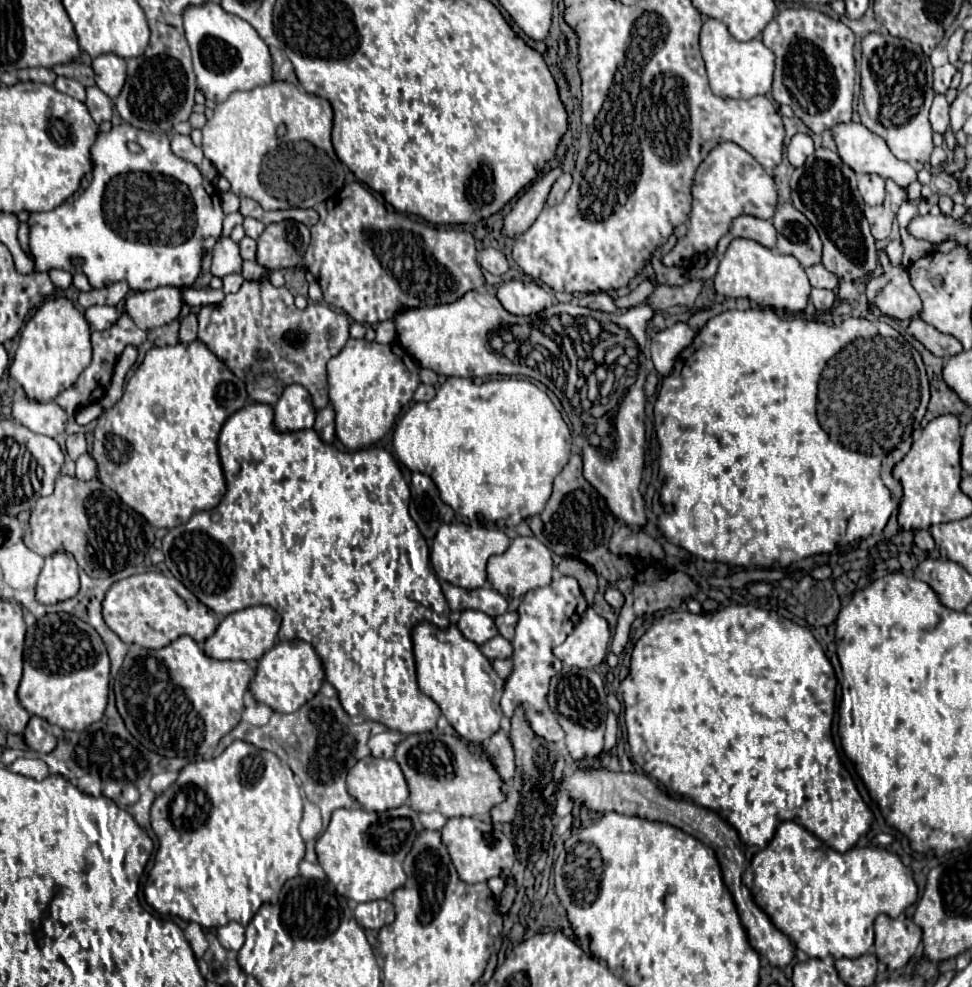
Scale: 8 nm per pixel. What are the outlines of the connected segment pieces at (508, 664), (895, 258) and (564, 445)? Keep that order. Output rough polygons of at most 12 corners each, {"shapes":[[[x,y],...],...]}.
{"shapes":[[[494,659],[492,667],[500,679],[512,671],[510,659]],[[900,239],[888,243],[886,255],[892,265],[902,261],[902,241]],[[450,377],[394,453],[464,517],[542,513],[572,435],[528,379]]]}

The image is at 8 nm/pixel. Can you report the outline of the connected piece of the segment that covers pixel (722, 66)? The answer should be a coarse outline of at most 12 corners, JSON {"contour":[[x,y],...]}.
{"contour":[[706,19],[700,53],[718,97],[772,87],[774,53]]}

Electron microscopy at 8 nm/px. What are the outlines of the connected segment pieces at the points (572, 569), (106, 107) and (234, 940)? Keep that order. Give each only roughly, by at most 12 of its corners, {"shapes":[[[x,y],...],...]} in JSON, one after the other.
{"shapes":[[[562,557],[562,575],[578,579],[588,605],[598,589],[598,577],[588,563]],[[88,87],[86,107],[96,123],[110,121],[112,99]],[[226,923],[216,929],[224,949],[238,951],[244,945],[244,927]]]}

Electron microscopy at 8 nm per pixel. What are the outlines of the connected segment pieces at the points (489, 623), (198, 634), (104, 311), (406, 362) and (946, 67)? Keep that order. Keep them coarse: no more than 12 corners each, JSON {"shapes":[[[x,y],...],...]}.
{"shapes":[[[462,611],[456,627],[476,645],[498,629],[482,611]],[[140,573],[102,601],[124,641],[204,643],[218,617],[178,579]],[[94,305],[84,311],[92,331],[118,321],[114,307]],[[348,339],[328,363],[336,437],[380,441],[420,383],[396,341]],[[944,63],[934,69],[934,91],[946,93],[956,67]]]}

